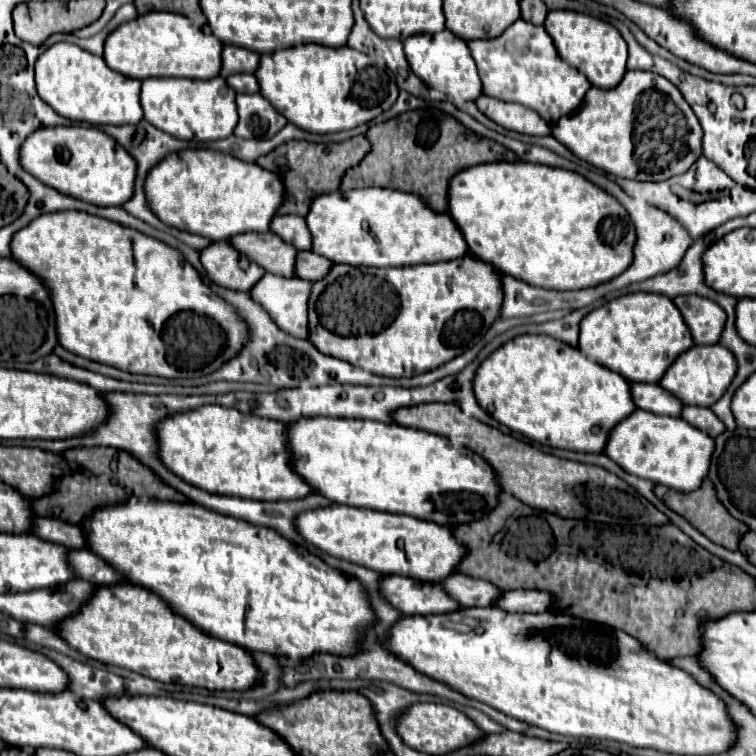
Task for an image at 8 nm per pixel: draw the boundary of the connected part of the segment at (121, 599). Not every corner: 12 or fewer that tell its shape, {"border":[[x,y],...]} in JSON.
{"border":[[99,587],[59,635],[161,683],[245,691],[249,651],[157,593]]}

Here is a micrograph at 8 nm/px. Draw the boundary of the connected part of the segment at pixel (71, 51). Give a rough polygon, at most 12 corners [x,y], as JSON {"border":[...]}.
{"border":[[55,43],[35,63],[39,97],[67,119],[143,119],[141,81]]}

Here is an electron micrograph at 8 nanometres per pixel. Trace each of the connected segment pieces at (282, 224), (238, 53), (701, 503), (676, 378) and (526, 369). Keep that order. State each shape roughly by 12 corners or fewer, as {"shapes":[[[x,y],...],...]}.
{"shapes":[[[279,215],[271,231],[299,251],[311,249],[305,219]],[[225,45],[221,77],[255,73],[259,55]],[[713,483],[681,493],[665,485],[655,495],[713,543],[731,551],[747,525],[719,503]],[[693,345],[661,387],[683,405],[713,405],[737,373],[723,345]],[[549,335],[487,357],[475,397],[549,447],[601,453],[625,377]]]}

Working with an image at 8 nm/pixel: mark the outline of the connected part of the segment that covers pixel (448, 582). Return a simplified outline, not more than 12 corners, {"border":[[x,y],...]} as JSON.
{"border":[[455,573],[443,581],[461,607],[493,607],[501,589]]}

